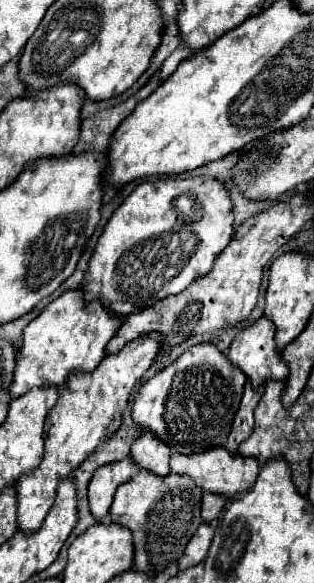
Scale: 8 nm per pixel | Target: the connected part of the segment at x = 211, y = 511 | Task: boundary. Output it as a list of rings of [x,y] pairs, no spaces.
[[[204,494],[204,502],[202,502],[202,522],[210,524],[212,520],[218,519],[224,505],[224,496],[220,496],[220,494]]]

